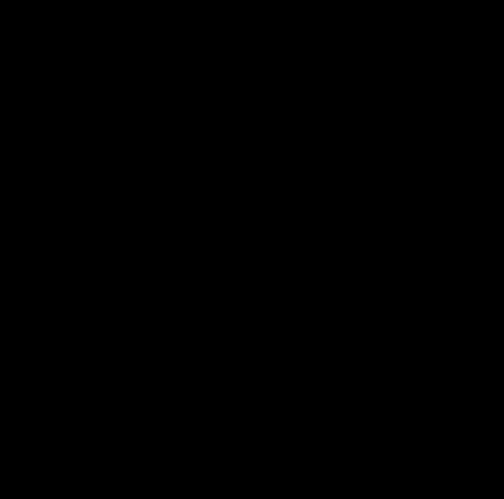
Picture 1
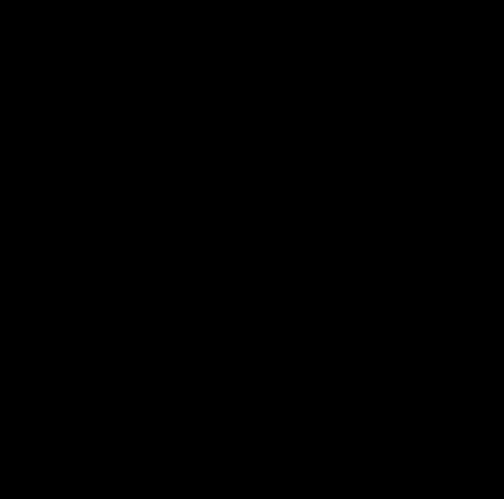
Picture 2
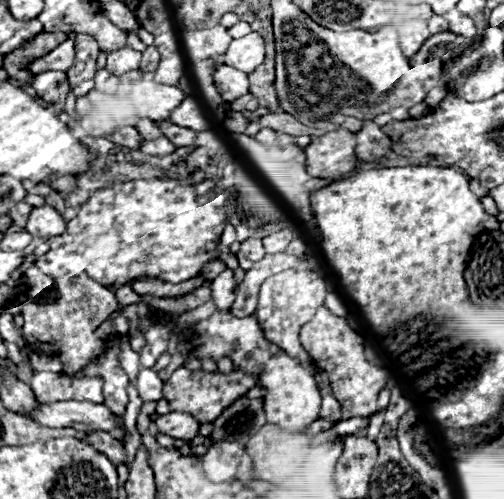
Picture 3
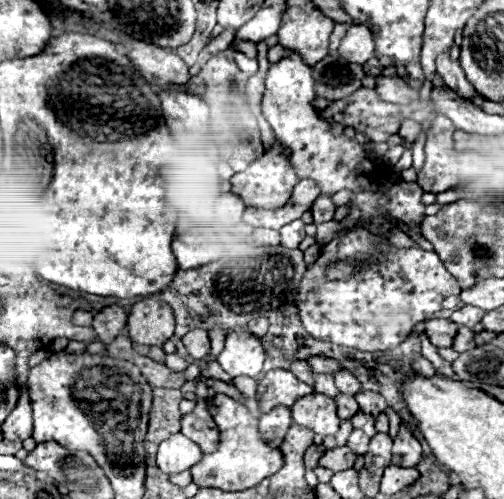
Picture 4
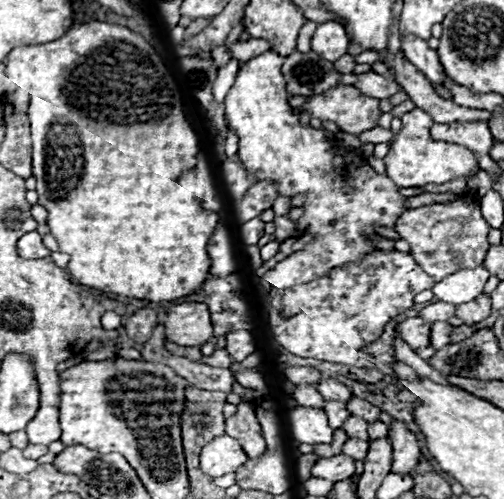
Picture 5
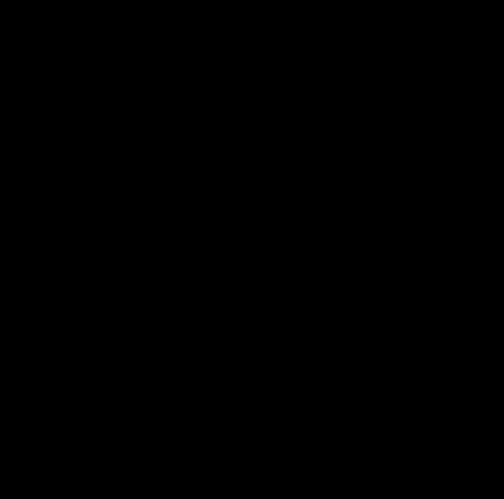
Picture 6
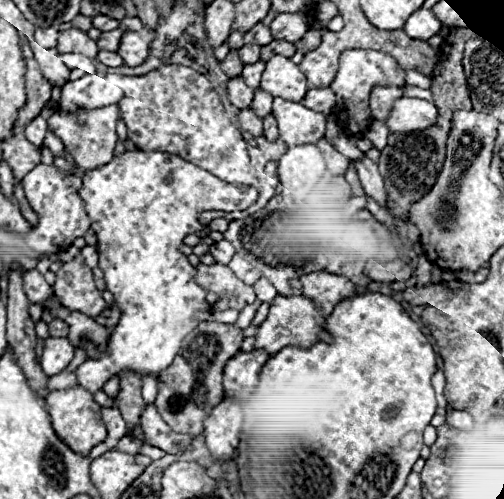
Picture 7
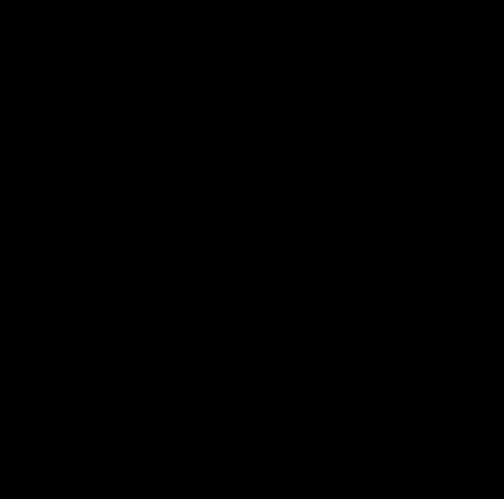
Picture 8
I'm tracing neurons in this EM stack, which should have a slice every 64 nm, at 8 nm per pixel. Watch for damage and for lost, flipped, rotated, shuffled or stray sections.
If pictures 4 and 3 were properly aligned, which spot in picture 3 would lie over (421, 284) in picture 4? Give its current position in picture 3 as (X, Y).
(72, 260)

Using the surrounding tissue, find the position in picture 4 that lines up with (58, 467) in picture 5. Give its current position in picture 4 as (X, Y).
(32, 462)

